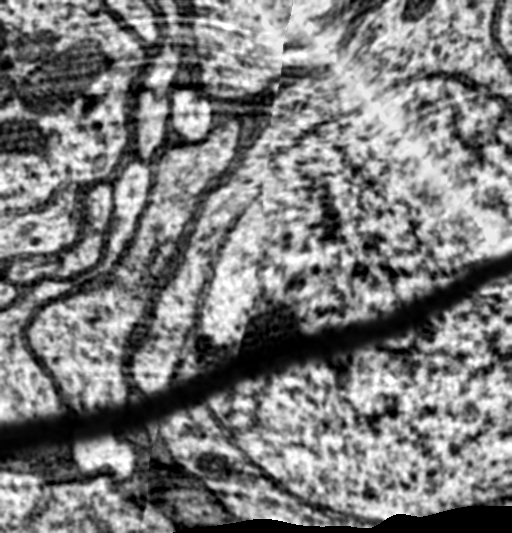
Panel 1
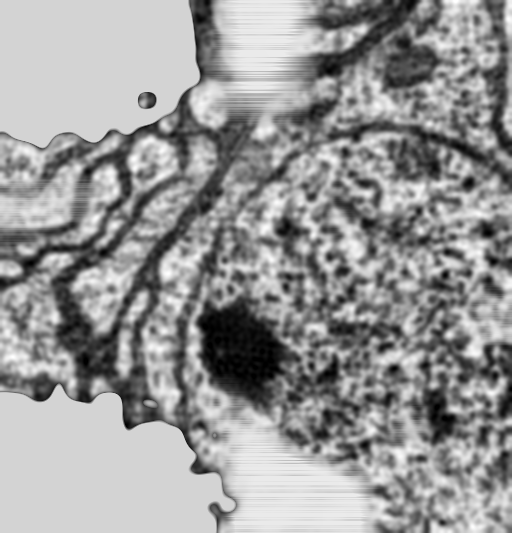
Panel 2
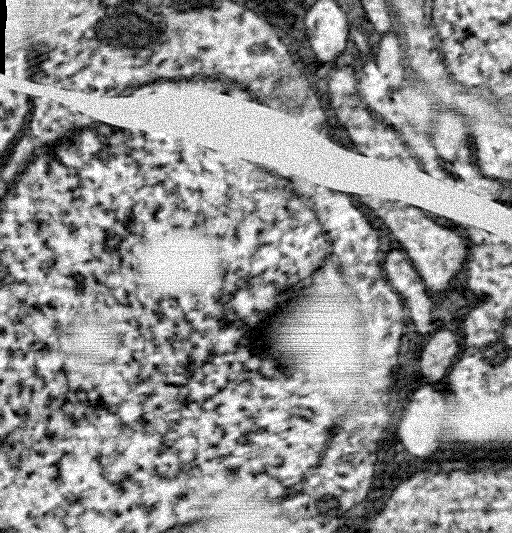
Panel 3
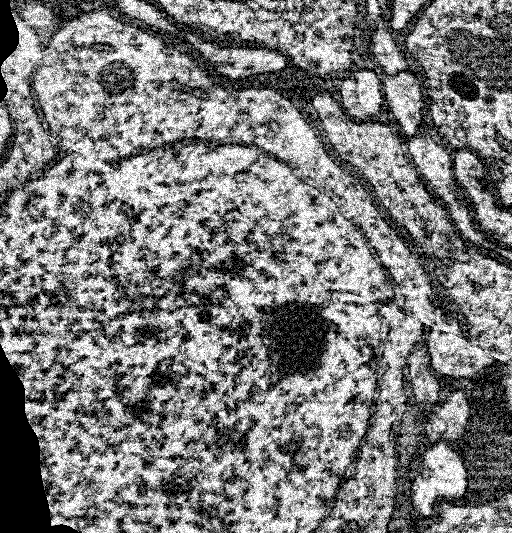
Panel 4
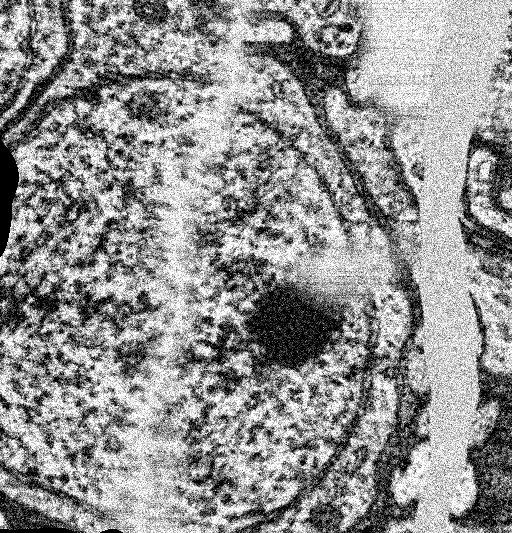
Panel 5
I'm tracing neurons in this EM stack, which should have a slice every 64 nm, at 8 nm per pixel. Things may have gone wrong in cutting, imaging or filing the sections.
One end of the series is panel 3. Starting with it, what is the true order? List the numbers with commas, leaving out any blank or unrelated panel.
3, 2, 5, 1, 4

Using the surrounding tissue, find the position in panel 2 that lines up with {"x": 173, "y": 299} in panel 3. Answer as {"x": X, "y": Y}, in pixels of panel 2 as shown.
{"x": 344, "y": 310}

